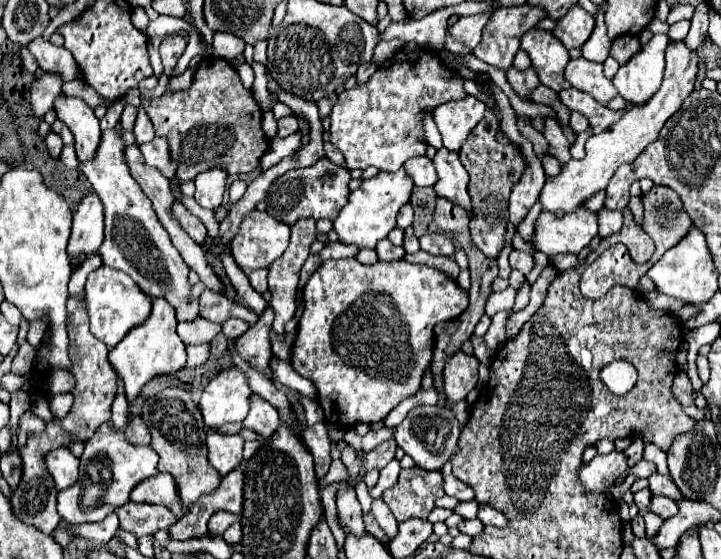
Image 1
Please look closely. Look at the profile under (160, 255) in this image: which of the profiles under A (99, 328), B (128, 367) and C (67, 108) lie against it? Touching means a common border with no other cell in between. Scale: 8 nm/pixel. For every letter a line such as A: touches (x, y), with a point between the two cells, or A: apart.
A: touches (129, 276)
B: touches (168, 303)
C: touches (97, 150)

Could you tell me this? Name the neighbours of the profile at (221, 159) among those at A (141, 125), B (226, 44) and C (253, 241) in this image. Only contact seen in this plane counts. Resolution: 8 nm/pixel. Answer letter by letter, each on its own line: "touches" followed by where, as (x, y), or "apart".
A: touches (150, 120)
B: touches (221, 57)
C: apart

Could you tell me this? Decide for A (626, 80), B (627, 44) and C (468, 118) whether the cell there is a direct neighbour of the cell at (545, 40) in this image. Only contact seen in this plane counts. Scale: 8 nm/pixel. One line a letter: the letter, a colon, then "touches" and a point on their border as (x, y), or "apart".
A: apart
B: apart
C: apart

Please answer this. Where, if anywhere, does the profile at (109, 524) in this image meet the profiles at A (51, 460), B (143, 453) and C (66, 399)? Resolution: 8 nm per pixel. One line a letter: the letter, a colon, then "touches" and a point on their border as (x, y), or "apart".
A: apart
B: touches (89, 521)
C: apart

